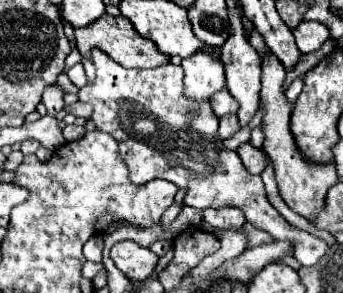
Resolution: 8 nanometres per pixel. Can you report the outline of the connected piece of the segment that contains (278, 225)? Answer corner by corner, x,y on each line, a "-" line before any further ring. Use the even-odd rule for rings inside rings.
93,49
91,57
93,57
93,65
97,69
97,77
95,77
93,83
81,87
77,97
79,97
79,101
87,101
87,103
93,105
91,121
95,123
95,127
105,131
105,133
109,133
119,143
119,157
125,161
125,165
129,169
129,179
135,185
145,185
145,183
149,183
153,179
165,179
165,181
175,183
177,187
187,189
185,205
199,207
199,209
203,209
203,207
215,207
215,209
219,209
219,207
239,207
245,213
247,221
251,225
255,225
257,229
267,231
275,239
289,239
295,245
295,257
297,257
297,261
301,265
315,265
325,255
327,243
323,239
319,239
319,237
309,235
307,231
299,231
299,229
291,227
279,215
279,211
267,201
261,177
247,173
243,161
239,159
239,155
235,151
223,149
223,141
217,137
219,119
211,111
211,105
205,101
205,103
197,105
197,113
187,115
191,111
191,103
189,103
189,99
183,97
181,65
167,63
167,65
161,65
161,67
155,67
155,69
125,69
119,63
115,63
101,49
-
135,113
141,113
141,115
147,115
149,119
153,119
155,131
153,131
153,135
149,135
149,139
139,137
139,135
129,133
129,131
123,129
121,117
135,115

